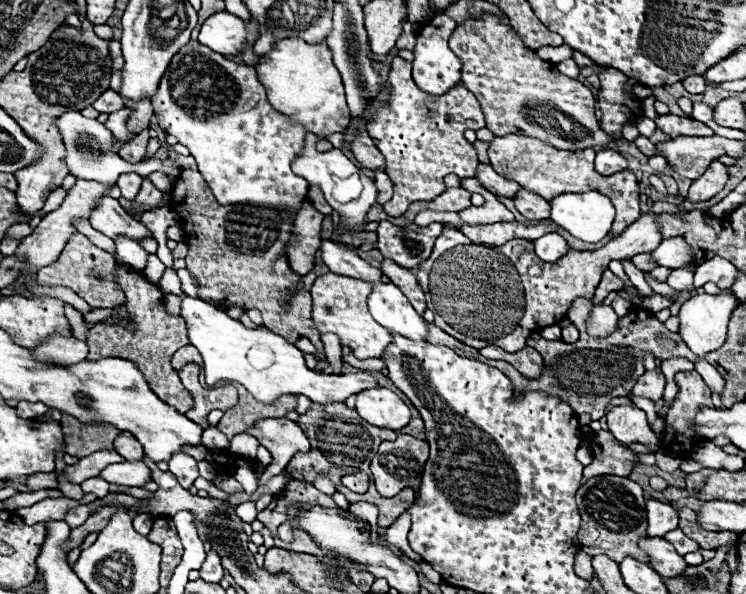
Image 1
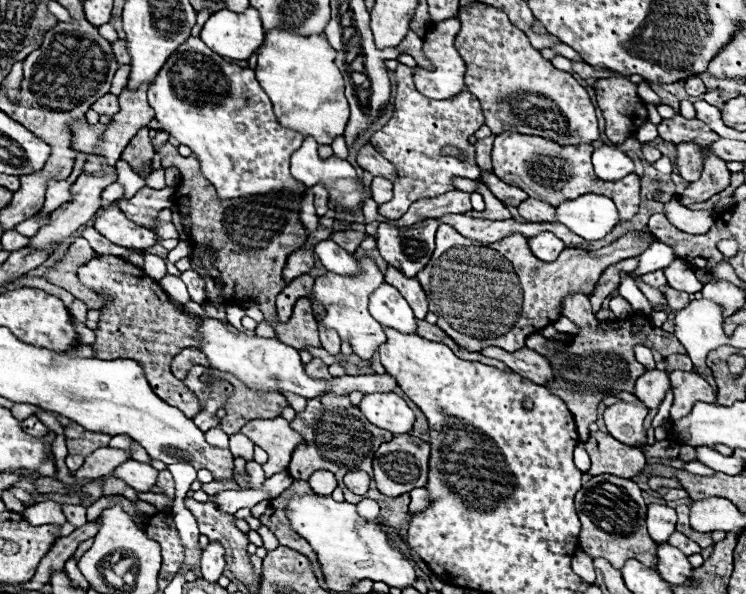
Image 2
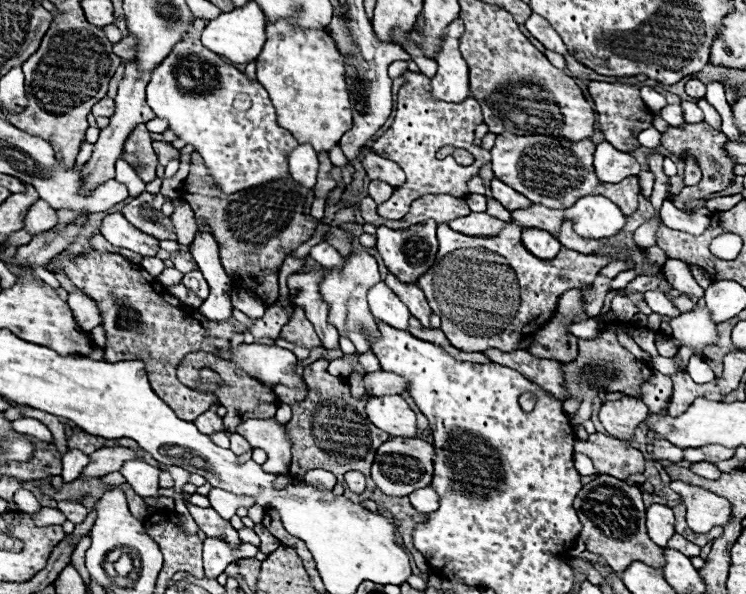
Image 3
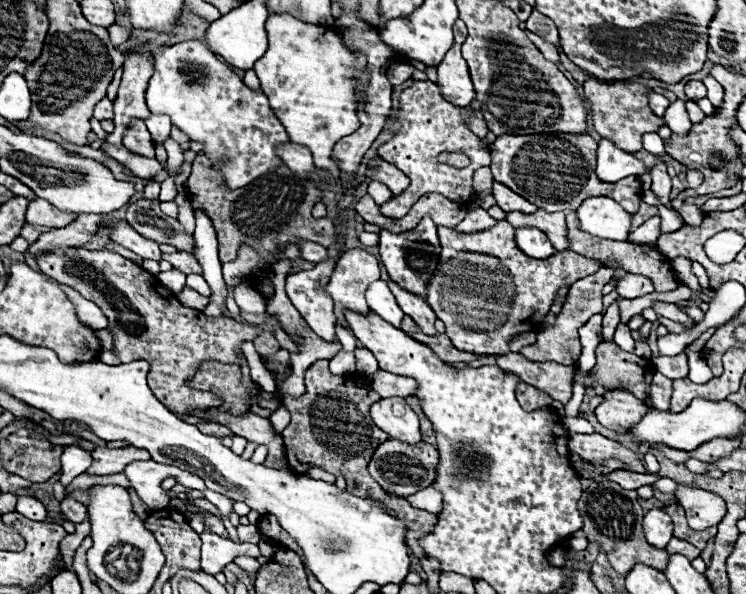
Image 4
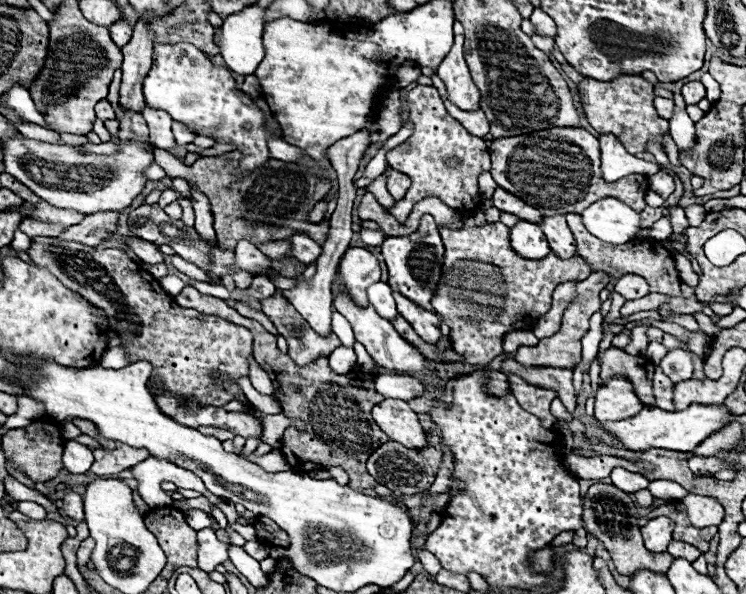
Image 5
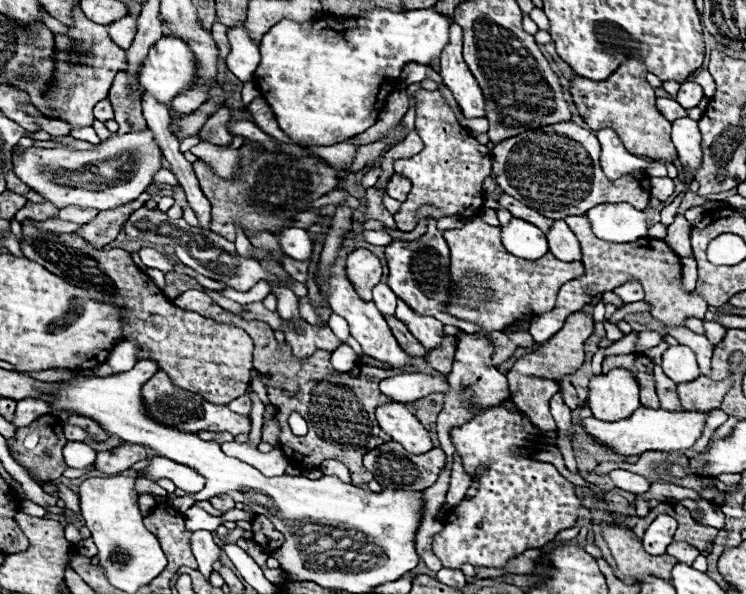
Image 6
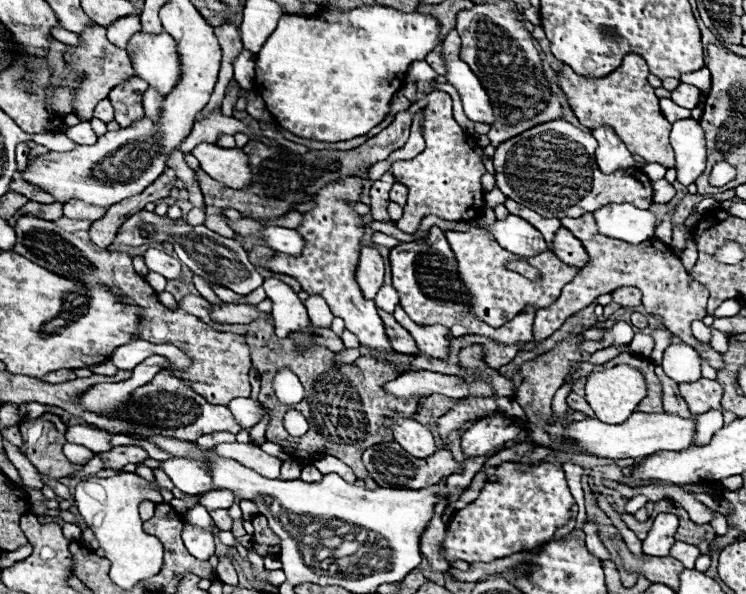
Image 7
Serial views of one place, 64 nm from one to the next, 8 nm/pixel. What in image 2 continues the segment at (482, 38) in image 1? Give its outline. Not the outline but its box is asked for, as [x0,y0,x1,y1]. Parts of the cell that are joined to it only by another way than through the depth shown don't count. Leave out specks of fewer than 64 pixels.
[456,4,600,146]

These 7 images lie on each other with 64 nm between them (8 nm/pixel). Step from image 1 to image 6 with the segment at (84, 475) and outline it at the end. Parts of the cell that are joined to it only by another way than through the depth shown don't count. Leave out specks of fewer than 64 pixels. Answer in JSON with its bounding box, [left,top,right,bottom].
[96,444,148,474]

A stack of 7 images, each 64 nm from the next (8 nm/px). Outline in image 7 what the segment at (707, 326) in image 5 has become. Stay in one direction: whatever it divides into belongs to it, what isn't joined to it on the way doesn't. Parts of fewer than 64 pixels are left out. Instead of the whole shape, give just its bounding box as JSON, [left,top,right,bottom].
[710,330,728,352]

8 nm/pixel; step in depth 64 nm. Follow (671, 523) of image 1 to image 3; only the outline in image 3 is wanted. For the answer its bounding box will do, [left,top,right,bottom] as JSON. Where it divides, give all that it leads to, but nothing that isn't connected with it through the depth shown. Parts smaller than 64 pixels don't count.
[646,504,674,548]

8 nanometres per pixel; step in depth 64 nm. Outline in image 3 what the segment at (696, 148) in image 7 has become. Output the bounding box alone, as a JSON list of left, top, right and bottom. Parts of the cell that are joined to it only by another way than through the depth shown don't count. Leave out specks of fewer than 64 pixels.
[660,104,684,128]

